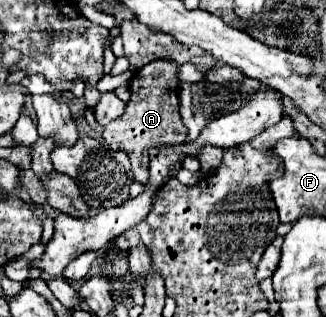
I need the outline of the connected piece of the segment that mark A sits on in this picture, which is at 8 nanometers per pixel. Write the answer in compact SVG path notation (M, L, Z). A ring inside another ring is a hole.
M155 60L137 70L129 82L131 98L125 106L125 114L115 118L103 128L103 140L111 150L123 150L133 166L135 180L141 184L149 182L149 150L185 142L187 128L179 118L179 80L177 64L169 60Z

